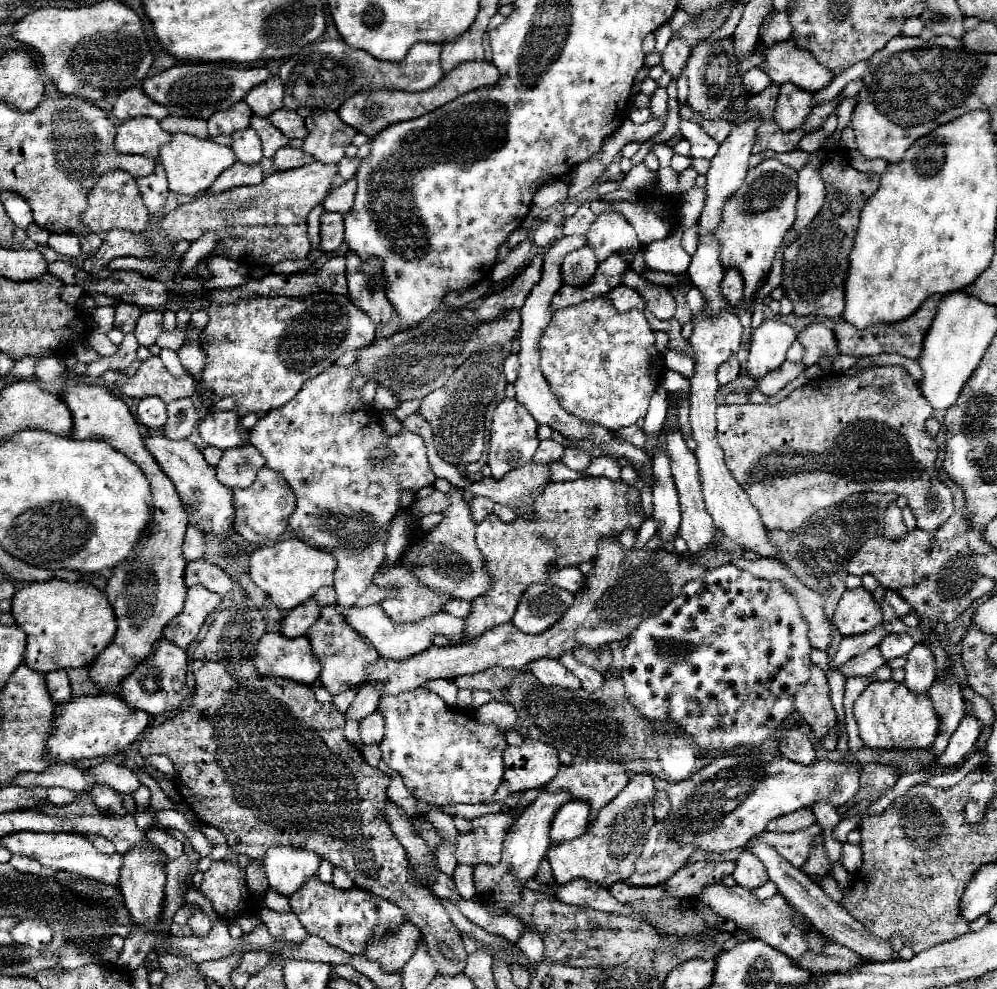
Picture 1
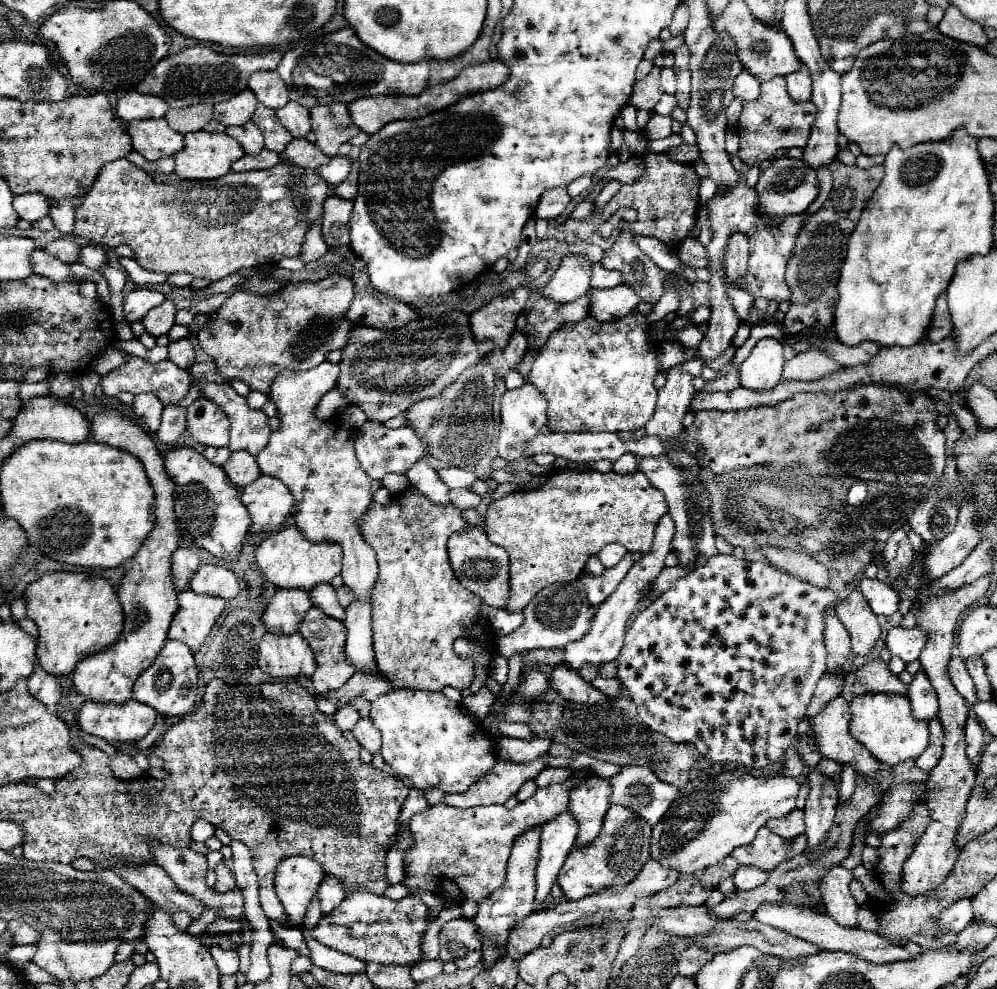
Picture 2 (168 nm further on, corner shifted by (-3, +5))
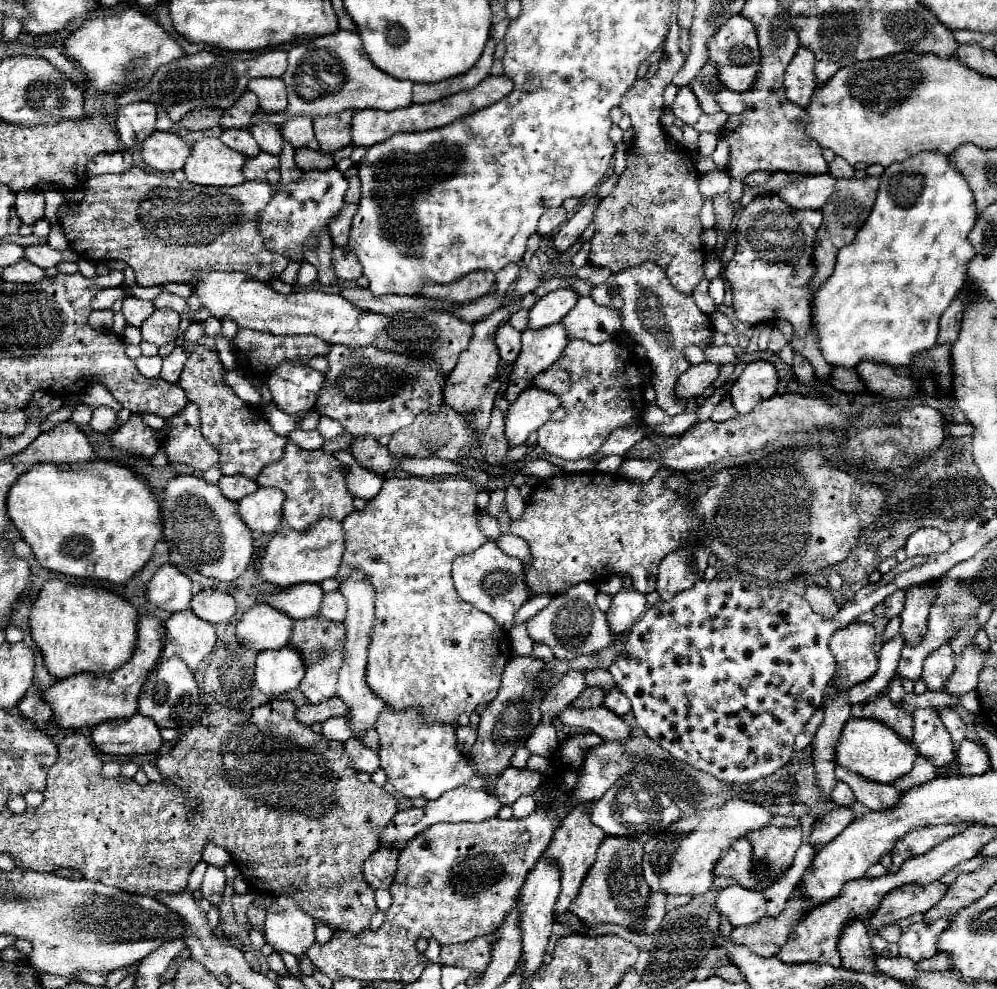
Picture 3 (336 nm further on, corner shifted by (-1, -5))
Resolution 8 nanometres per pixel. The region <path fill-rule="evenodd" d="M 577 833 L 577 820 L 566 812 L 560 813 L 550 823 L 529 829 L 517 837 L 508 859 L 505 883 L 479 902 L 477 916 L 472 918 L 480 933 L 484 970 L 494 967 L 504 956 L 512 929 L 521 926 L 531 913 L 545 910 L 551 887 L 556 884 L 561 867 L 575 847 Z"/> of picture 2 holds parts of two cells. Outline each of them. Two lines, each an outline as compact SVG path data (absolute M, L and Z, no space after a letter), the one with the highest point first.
M560 813L550 823L541 826L539 857L535 870L536 895L534 912L544 911L551 887L557 882L561 867L572 848L578 833L577 820L571 813Z
M535 827L522 833L513 844L507 865L505 883L500 889L479 902L477 916L472 918L476 923L482 942L484 970L491 969L505 954L509 934L512 929L521 926L525 917L534 913L536 895L535 870L539 857L539 840L541 827Z

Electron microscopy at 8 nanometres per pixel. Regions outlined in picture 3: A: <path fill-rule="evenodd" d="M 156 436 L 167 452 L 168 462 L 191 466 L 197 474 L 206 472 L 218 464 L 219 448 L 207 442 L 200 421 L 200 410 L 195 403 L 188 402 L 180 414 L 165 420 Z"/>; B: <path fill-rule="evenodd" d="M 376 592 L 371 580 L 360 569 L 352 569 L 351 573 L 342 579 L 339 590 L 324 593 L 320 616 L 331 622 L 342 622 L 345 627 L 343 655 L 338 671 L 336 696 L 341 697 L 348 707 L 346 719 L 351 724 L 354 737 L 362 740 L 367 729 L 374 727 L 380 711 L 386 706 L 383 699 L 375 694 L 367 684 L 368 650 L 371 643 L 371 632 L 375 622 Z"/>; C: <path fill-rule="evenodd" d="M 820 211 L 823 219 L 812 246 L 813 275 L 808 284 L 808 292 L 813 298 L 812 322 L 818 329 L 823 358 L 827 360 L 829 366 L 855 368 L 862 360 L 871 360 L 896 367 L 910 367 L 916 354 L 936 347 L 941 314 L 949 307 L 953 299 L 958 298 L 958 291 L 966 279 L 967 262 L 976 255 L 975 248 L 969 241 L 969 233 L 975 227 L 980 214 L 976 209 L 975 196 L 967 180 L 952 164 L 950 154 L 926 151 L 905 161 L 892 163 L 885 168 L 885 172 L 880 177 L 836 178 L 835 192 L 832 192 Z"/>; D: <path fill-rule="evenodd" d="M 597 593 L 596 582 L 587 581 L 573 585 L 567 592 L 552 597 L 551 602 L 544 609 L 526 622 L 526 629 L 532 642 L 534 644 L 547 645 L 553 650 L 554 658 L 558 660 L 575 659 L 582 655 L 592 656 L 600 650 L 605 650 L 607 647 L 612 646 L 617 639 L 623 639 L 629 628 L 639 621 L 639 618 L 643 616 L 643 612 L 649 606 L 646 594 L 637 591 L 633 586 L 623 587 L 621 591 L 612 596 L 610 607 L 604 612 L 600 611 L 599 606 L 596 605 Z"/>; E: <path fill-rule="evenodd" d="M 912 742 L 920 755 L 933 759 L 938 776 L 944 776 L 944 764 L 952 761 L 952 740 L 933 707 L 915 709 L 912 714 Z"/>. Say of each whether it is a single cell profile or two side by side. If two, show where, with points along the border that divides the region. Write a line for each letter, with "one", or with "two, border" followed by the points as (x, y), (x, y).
A: one
B: two, border (337, 590), (341, 593), (346, 604), (346, 611), (342, 622)
C: two, border (880, 177), (875, 200), (864, 223), (854, 237), (836, 253), (834, 269), (813, 299)
D: two, border (605, 612), (607, 626), (617, 638)
E: one

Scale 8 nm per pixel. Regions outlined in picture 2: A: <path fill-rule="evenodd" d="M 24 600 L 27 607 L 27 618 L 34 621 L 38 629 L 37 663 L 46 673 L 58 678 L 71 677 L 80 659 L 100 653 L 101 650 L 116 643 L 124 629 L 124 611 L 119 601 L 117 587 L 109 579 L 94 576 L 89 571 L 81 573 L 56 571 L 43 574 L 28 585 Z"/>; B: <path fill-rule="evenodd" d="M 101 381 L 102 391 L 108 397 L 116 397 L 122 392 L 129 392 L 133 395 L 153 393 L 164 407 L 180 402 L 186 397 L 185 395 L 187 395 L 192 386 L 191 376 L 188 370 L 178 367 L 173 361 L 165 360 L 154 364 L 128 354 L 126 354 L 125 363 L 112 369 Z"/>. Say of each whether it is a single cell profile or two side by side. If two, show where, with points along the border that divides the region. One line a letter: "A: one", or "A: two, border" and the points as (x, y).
A: one
B: one

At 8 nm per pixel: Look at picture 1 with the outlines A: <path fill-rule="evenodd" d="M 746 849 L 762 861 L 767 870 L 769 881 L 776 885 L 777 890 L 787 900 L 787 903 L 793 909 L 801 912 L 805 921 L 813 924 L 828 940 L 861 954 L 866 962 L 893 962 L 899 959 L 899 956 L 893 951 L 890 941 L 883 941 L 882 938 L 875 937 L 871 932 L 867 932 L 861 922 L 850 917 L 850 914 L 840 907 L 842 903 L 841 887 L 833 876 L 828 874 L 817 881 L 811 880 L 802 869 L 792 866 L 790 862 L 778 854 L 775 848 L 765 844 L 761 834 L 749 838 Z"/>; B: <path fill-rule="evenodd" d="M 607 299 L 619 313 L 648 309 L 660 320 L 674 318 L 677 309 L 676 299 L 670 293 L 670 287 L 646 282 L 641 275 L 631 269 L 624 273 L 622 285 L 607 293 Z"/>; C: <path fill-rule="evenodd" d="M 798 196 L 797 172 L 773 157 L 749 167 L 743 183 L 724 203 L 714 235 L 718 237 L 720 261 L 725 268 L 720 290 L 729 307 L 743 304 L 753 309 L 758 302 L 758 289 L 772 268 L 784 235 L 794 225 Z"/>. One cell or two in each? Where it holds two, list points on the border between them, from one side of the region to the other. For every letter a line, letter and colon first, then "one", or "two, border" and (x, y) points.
A: two, border (817, 881), (818, 885), (839, 904)
B: two, border (622, 284), (633, 287), (641, 296), (647, 308)
C: two, border (725, 270), (732, 266), (741, 275), (741, 303)

